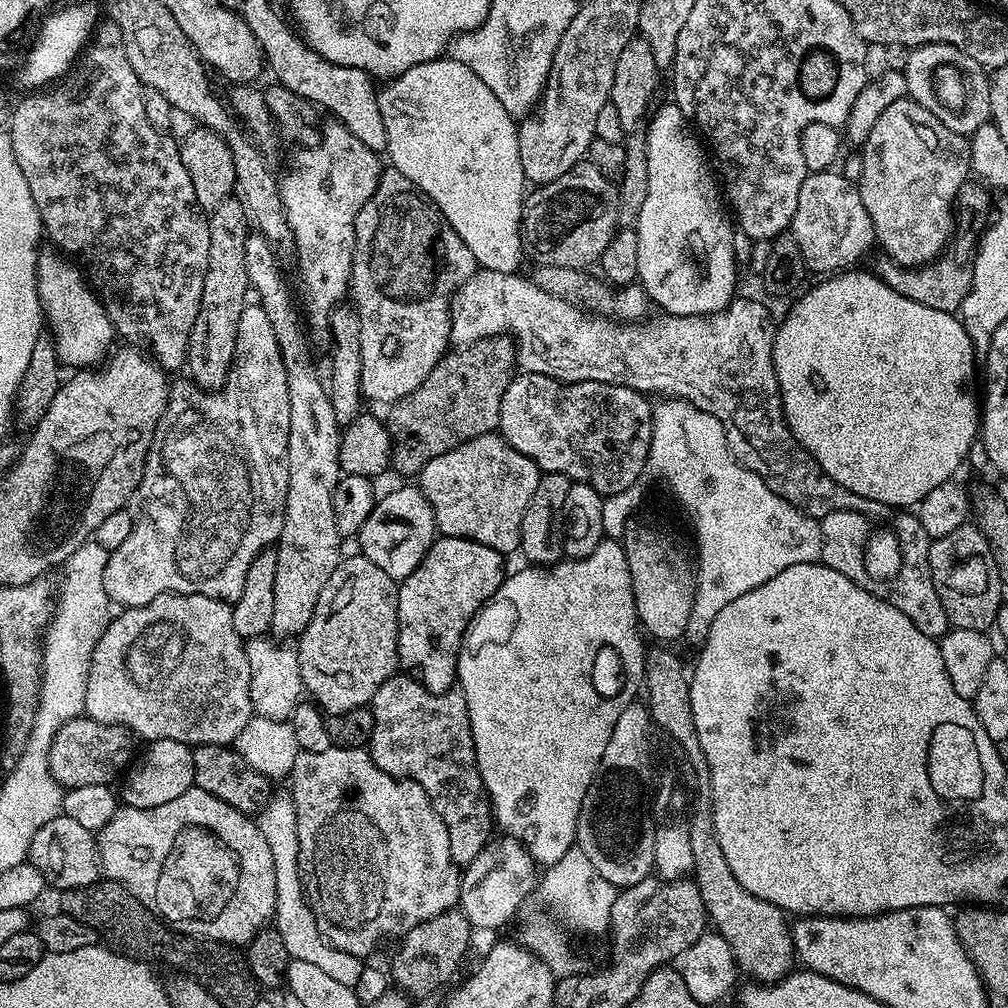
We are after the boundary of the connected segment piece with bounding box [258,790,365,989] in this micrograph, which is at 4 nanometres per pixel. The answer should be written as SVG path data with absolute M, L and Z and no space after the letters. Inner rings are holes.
M284 790L275 796L267 797L266 803L258 813L258 823L262 830L262 838L270 846L270 854L274 858L274 874L276 875L276 914L274 926L289 946L296 944L308 944L306 951L307 960L311 965L321 969L327 976L335 981L355 989L357 983L364 976L365 961L354 954L346 954L342 950L332 947L323 934L318 930L314 914L308 905L308 899L304 897L304 887L300 881L298 870L298 822L296 821L296 807L291 791Z

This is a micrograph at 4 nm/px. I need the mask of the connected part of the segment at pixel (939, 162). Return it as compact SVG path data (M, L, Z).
M905 98L898 102L893 102L882 115L878 117L878 122L874 122L874 130L870 130L868 141L862 146L864 157L860 160L860 180L858 179L858 187L860 189L860 197L862 198L862 206L866 206L866 214L870 214L870 222L872 229L876 235L875 243L880 244L880 252L885 257L892 259L902 267L918 268L924 264L930 264L936 260L941 252L948 248L954 233L954 205L956 196L959 194L959 188L969 179L971 164L971 146L967 135L960 135L944 126L933 114L930 114L924 106L920 106L918 102L911 98Z

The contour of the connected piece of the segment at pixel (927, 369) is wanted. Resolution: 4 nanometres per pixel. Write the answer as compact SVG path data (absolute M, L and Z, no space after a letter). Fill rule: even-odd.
M844 270L839 274L829 275L821 284L816 284L792 309L788 317L779 321L776 329L776 341L772 347L772 361L776 367L776 377L780 387L780 397L784 407L784 420L788 428L796 435L796 441L807 450L818 462L818 466L835 484L858 494L867 500L878 502L882 506L888 504L896 510L908 510L920 503L934 486L942 486L942 482L953 479L957 475L960 464L967 461L968 452L977 443L978 429L982 424L982 416L978 404L964 393L964 379L972 372L972 356L974 349L962 322L951 312L934 310L919 305L910 298L903 297L898 291L891 289L886 282L879 279L871 271Z

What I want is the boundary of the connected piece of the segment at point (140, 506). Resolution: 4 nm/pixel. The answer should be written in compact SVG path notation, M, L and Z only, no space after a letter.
M252 302L242 310L242 318L238 322L238 332L236 334L236 357L232 359L232 368L228 372L228 380L215 390L205 390L198 385L185 382L185 384L173 383L170 388L168 398L168 407L164 409L162 418L156 423L156 429L152 435L152 441L148 447L148 457L144 463L144 473L142 474L142 482L134 490L130 501L130 513L132 518L132 533L117 549L109 551L108 561L106 562L106 570L104 571L104 585L106 586L106 594L109 601L113 605L120 604L124 608L137 608L146 602L150 602L156 596L162 595L163 592L197 592L198 594L206 594L213 596L216 600L227 600L234 602L242 594L242 586L246 586L246 570L250 570L250 562L254 562L254 558L259 552L269 549L275 545L280 538L280 531L284 525L284 511L286 510L286 490L288 489L288 435L290 434L290 402L288 401L288 387L286 386L286 370L284 369L284 359L280 353L280 347L276 341L274 334L274 326L270 326L270 318L266 318L266 310L260 308L259 303Z

